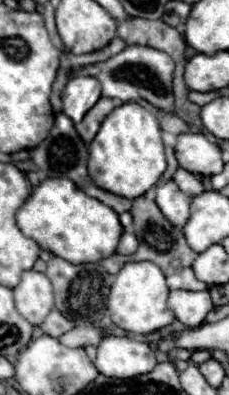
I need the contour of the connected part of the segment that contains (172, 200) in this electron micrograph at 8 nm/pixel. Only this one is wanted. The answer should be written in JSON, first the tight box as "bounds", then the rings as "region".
{"bounds":[157,181,191,227],"region":[[[161,181],[161,185],[157,185],[157,205],[161,209],[161,213],[165,213],[165,217],[177,225],[183,227],[185,221],[189,219],[189,203],[191,197],[187,193],[183,193],[175,181]]]}

